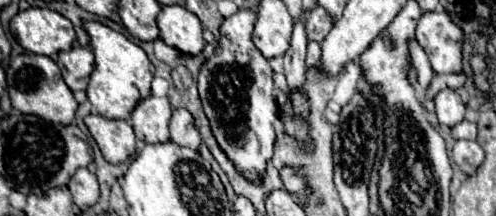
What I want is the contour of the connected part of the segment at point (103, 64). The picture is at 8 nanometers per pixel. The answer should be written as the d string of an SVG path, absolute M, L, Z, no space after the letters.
M83 22L85 32L89 34L89 44L95 56L95 68L89 76L87 98L93 108L105 118L121 118L127 120L143 98L151 94L151 80L153 80L153 64L147 58L145 50L135 42L127 40L121 32L107 28L101 22Z

